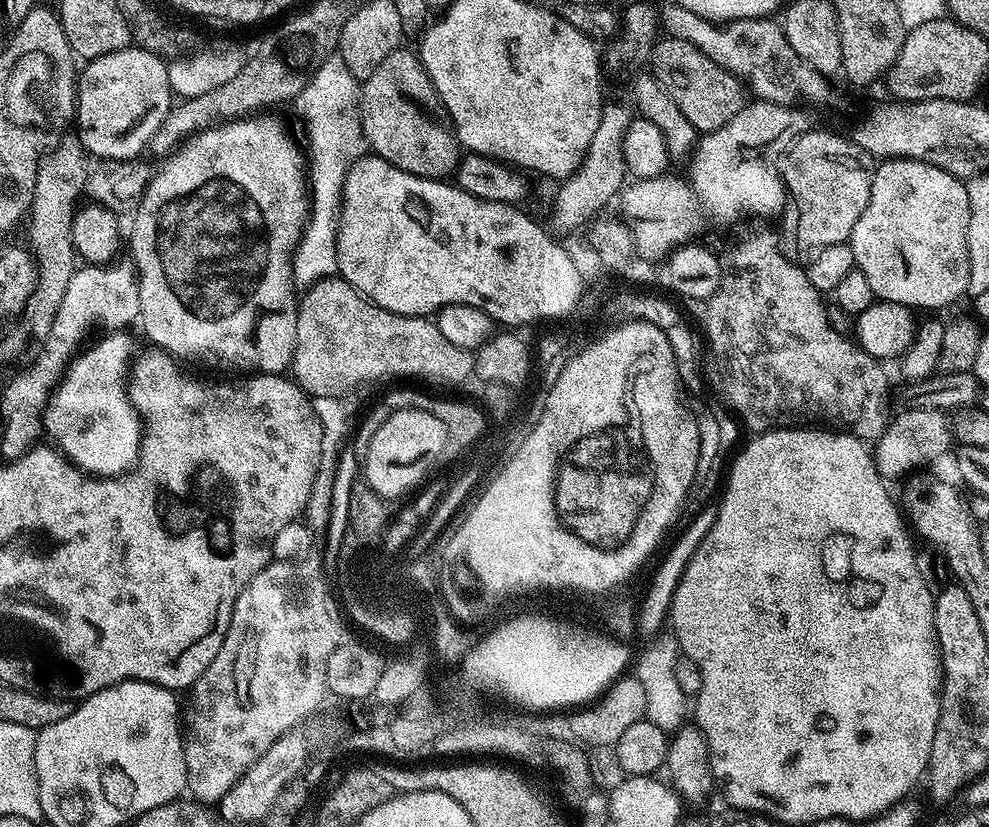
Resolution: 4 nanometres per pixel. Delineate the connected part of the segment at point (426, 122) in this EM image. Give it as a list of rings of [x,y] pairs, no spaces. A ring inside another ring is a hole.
[[[407,46],[395,48],[390,54],[386,54],[378,70],[363,77],[360,86],[360,121],[369,149],[398,170],[427,180],[444,180],[460,167],[462,149],[448,114],[444,111],[444,104],[434,90],[434,82],[430,82],[419,55],[413,49],[411,52]]]

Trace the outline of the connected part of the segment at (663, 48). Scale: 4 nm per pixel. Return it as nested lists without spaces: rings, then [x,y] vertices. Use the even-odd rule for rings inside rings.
[[[671,38],[657,39],[652,48],[651,68],[651,75],[664,87],[666,94],[670,94],[670,98],[678,102],[682,114],[690,118],[697,133],[713,132],[726,126],[726,122],[730,122],[730,118],[734,118],[734,114],[738,114],[742,106],[741,81],[722,70],[718,62],[706,58],[706,54],[698,50],[698,46],[690,46],[690,42]]]

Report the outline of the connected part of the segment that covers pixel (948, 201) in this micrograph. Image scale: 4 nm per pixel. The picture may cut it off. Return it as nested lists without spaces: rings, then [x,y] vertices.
[[[890,160],[875,165],[870,186],[870,202],[862,218],[854,222],[850,243],[856,268],[866,274],[877,300],[898,302],[913,310],[944,308],[968,292],[968,227],[970,198],[968,185],[938,166],[917,160]]]

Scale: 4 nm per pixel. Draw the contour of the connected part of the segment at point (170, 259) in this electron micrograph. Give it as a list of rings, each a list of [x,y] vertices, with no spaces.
[[[252,114],[247,118],[237,118],[227,122],[220,122],[213,127],[205,128],[204,131],[197,132],[195,135],[190,135],[183,141],[182,147],[179,150],[173,151],[171,155],[161,163],[165,164],[157,170],[156,177],[154,177],[152,181],[150,179],[147,181],[144,195],[139,197],[138,203],[134,208],[136,217],[132,220],[133,261],[131,260],[131,263],[138,273],[138,283],[140,285],[140,314],[138,320],[141,325],[144,323],[144,332],[152,339],[151,343],[155,345],[155,347],[179,358],[181,361],[201,360],[202,363],[213,364],[216,368],[241,368],[241,370],[244,371],[241,373],[244,374],[284,374],[289,371],[292,362],[294,346],[296,345],[296,331],[298,330],[298,314],[296,313],[298,307],[298,288],[292,279],[292,254],[296,251],[297,244],[300,243],[300,237],[304,234],[306,221],[310,215],[310,184],[306,179],[306,156],[302,151],[301,145],[300,148],[296,145],[295,138],[284,129],[282,121],[275,120],[272,116],[262,115],[266,114]]]

